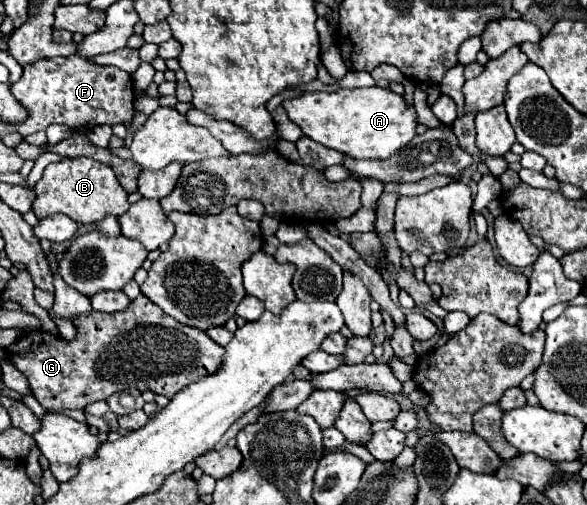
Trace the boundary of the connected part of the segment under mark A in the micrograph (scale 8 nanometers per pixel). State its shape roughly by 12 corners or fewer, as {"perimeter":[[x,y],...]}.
{"perimeter":[[381,87],[305,91],[281,105],[309,139],[389,159],[415,109]]}

